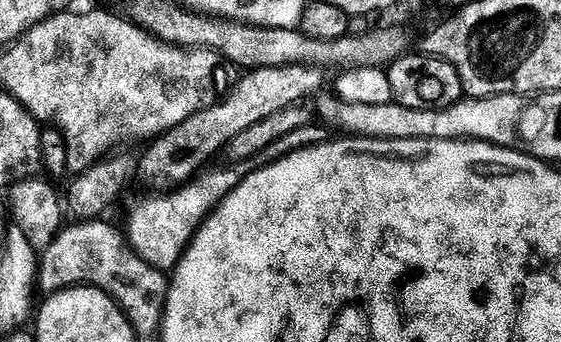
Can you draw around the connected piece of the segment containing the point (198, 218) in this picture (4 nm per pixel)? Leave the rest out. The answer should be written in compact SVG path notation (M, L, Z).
M309 126L281 136L254 158L235 161L235 166L230 166L227 170L214 170L211 174L203 173L201 176L195 177L189 184L183 184L165 196L154 196L158 198L150 198L147 202L140 203L130 214L130 230L128 229L128 241L134 247L134 251L158 270L173 271L181 260L183 252L190 247L190 242L214 207L219 206L249 174L272 165L277 158L283 158L291 150L304 146L317 146L318 143L327 141L328 134L325 134L320 127Z

